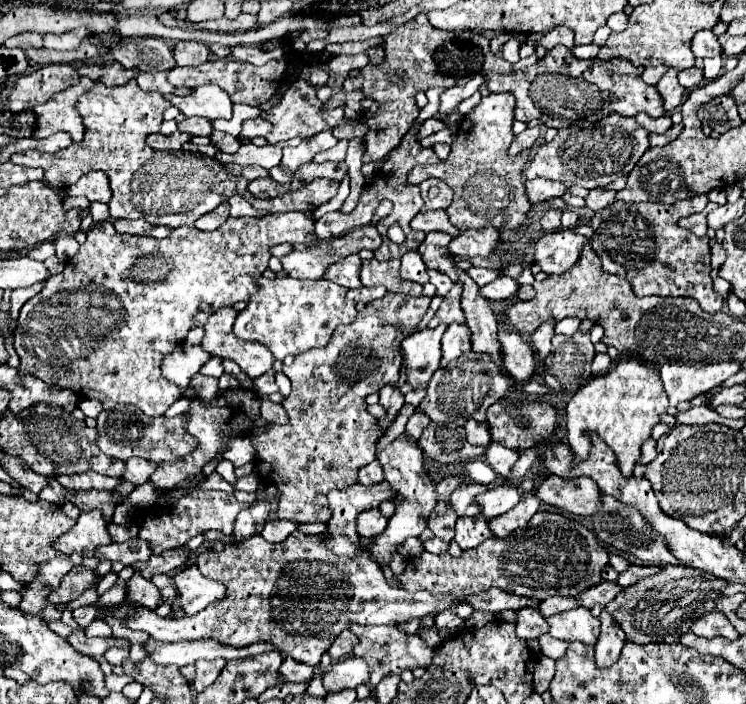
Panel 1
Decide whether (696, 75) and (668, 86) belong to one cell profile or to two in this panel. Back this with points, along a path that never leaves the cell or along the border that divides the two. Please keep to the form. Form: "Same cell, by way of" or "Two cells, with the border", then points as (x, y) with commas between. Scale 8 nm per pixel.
Two cells, with the border (679, 71), (678, 80), (679, 83), (685, 89)

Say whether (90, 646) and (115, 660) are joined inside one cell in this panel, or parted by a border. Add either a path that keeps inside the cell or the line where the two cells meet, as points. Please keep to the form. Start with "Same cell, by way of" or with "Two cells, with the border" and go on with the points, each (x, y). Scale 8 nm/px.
Two cells, with the border (104, 655), (110, 648), (113, 648), (114, 646), (130, 649)

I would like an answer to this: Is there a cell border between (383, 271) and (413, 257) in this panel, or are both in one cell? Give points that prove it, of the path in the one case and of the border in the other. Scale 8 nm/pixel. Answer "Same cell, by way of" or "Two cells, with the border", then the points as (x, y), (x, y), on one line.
Two cells, with the border (401, 259), (401, 279), (403, 281), (407, 280), (410, 282), (417, 282), (419, 285), (422, 285)

